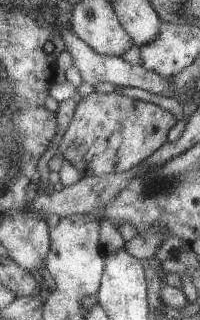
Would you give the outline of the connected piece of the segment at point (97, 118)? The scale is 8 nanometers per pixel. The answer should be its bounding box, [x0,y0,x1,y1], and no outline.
[58,92,176,176]

